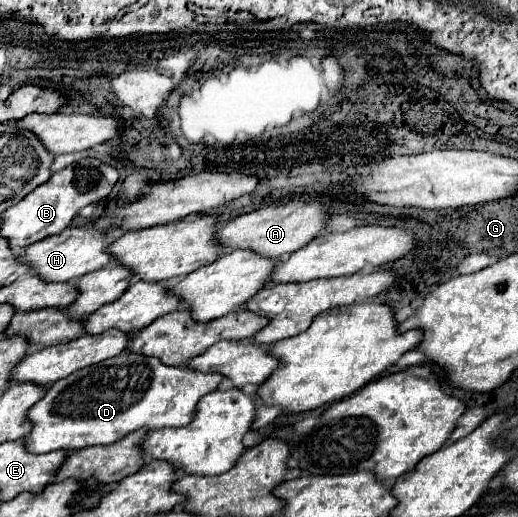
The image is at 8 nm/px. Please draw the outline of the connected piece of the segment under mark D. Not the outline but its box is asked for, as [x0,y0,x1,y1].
[23,353,223,455]

